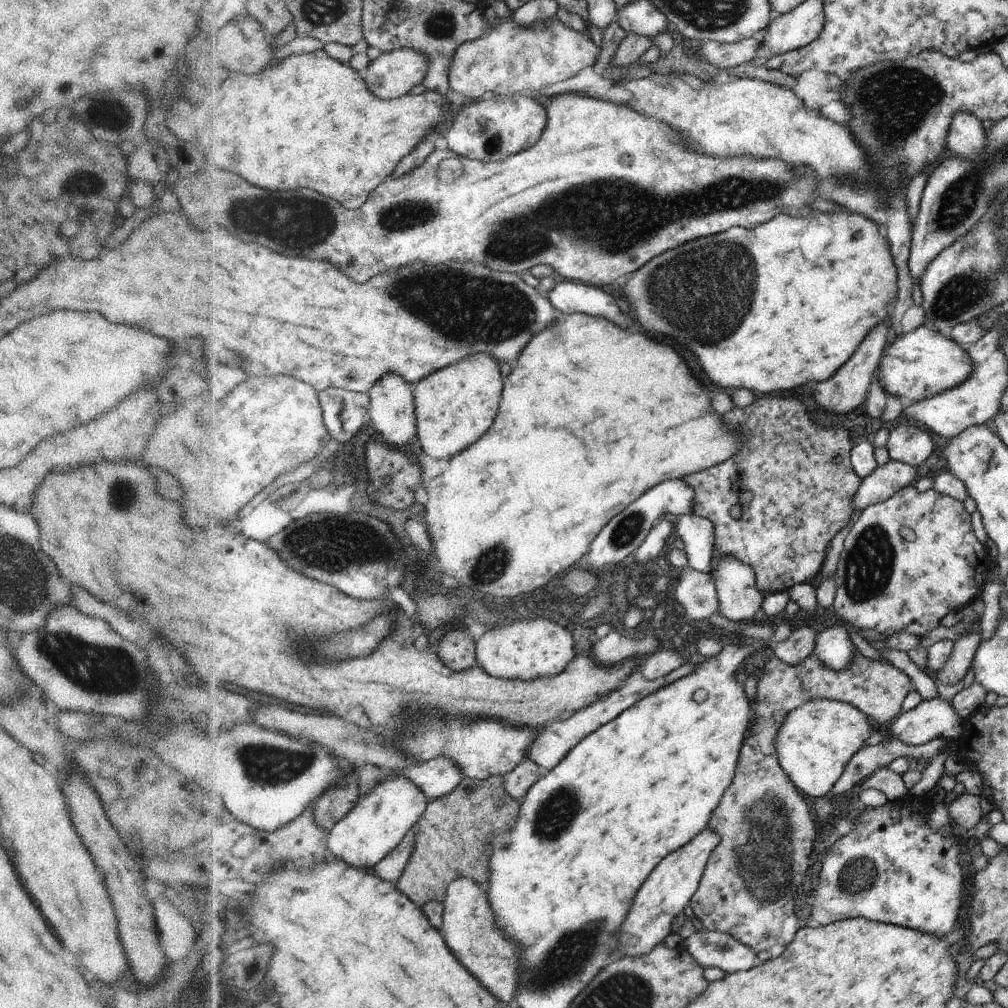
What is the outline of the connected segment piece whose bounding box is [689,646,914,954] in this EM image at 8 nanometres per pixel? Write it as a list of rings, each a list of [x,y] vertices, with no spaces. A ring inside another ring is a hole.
[[[854,646],[852,662],[840,671],[825,666],[816,654],[810,654],[796,666],[791,666],[772,654],[764,662],[764,671],[759,675],[754,698],[755,718],[744,741],[744,756],[736,766],[735,780],[728,786],[719,808],[711,816],[709,827],[720,834],[720,844],[712,850],[703,878],[700,878],[699,888],[689,906],[696,919],[709,931],[730,934],[744,946],[753,948],[754,952],[766,953],[770,950],[777,954],[787,946],[781,937],[781,930],[784,930],[784,922],[788,922],[788,917],[794,912],[796,898],[802,896],[811,886],[812,866],[821,846],[821,843],[816,842],[816,838],[820,838],[816,831],[820,830],[816,830],[816,814],[812,814],[813,801],[798,792],[796,784],[780,766],[780,758],[776,754],[778,726],[784,722],[788,712],[800,708],[810,700],[845,701],[862,710],[862,714],[866,714],[873,723],[884,726],[892,718],[899,716],[902,702],[914,686],[910,677],[888,660],[869,659],[857,646]]]

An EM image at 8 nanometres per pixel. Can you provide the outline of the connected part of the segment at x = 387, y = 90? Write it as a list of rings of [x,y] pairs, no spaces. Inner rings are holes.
[[[406,48],[382,53],[371,62],[365,75],[370,92],[382,100],[394,100],[406,96],[412,88],[422,84],[428,76],[428,70],[428,56],[414,48]]]

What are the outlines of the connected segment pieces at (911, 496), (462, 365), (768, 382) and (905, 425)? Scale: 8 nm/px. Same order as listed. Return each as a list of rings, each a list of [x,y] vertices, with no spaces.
[[[910,484],[906,488],[899,490],[884,502],[868,506],[858,516],[858,520],[852,524],[848,536],[844,540],[844,550],[840,555],[840,560],[836,569],[836,593],[832,606],[836,610],[835,617],[842,624],[846,624],[849,628],[854,626],[859,631],[868,628],[880,634],[896,634],[906,632],[908,634],[925,634],[929,630],[937,628],[940,620],[946,616],[951,610],[960,609],[973,603],[982,593],[984,582],[988,578],[988,572],[994,566],[992,557],[986,552],[985,544],[980,542],[972,530],[971,515],[965,511],[964,504],[960,500],[956,500],[951,496],[941,494],[934,488],[930,488],[925,492],[919,492],[915,484]]]
[[[480,352],[416,384],[420,446],[429,458],[450,461],[495,424],[503,398],[500,366],[490,354]]]
[[[808,212],[799,216],[779,215],[771,218],[763,225],[758,225],[754,229],[742,227],[732,227],[724,234],[716,234],[712,238],[700,238],[696,242],[687,242],[678,248],[673,248],[652,258],[652,262],[646,262],[640,270],[628,277],[628,287],[623,291],[628,296],[628,302],[632,308],[638,330],[642,330],[648,336],[662,336],[672,342],[676,350],[688,348],[688,352],[694,358],[694,366],[698,366],[698,372],[702,379],[708,380],[712,386],[720,386],[726,390],[746,386],[752,392],[758,394],[772,394],[780,390],[790,390],[796,386],[802,386],[806,382],[821,382],[830,380],[834,372],[838,373],[840,366],[844,366],[852,354],[856,354],[856,348],[864,338],[868,338],[868,332],[876,326],[876,322],[882,318],[890,318],[888,312],[891,305],[898,298],[898,280],[896,280],[896,268],[892,264],[890,252],[886,238],[878,232],[876,224],[870,222],[868,217],[858,216],[858,214],[838,214],[824,212]]]
[[[907,419],[901,421],[896,428],[890,431],[890,436],[886,443],[889,458],[910,464],[910,466],[920,466],[930,459],[930,456],[938,448],[937,441],[920,425],[911,423]]]

